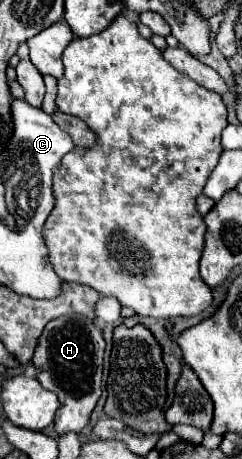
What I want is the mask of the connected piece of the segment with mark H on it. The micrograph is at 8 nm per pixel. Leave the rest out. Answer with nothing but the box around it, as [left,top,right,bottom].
[32,315,106,435]

